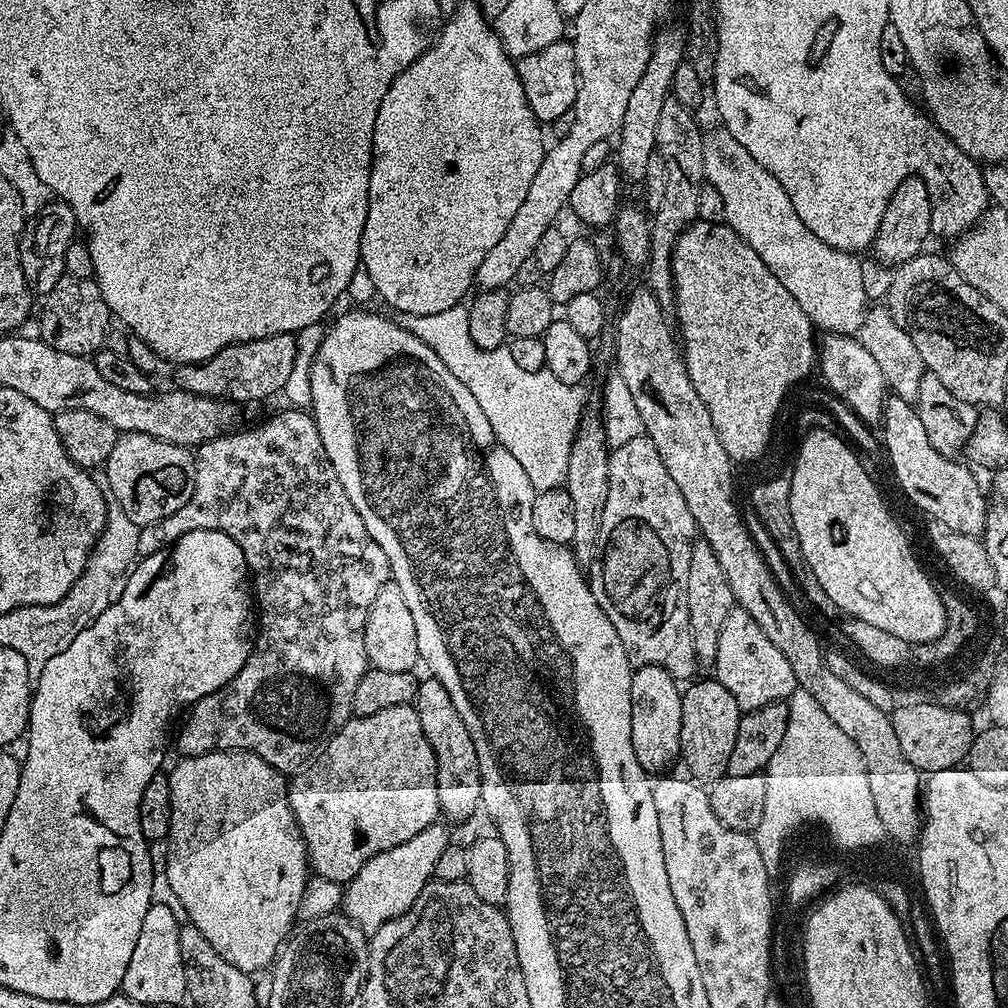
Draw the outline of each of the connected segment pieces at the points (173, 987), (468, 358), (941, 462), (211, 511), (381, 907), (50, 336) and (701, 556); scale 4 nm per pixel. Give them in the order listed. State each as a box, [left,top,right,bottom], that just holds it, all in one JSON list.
[[120,903,188,1006],[398,307,584,492],[882,395,989,537],[138,406,390,774],[343,822,450,934],[38,274,110,357],[686,539,736,669]]

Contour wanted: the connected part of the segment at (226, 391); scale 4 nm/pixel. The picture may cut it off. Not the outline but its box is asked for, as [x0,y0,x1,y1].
[175,332,296,404]

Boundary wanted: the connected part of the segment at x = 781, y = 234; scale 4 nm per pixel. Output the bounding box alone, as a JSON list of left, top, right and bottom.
[702,126,870,336]

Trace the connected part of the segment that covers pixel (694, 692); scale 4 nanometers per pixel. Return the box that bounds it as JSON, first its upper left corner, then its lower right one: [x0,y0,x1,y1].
[679,678,741,782]

